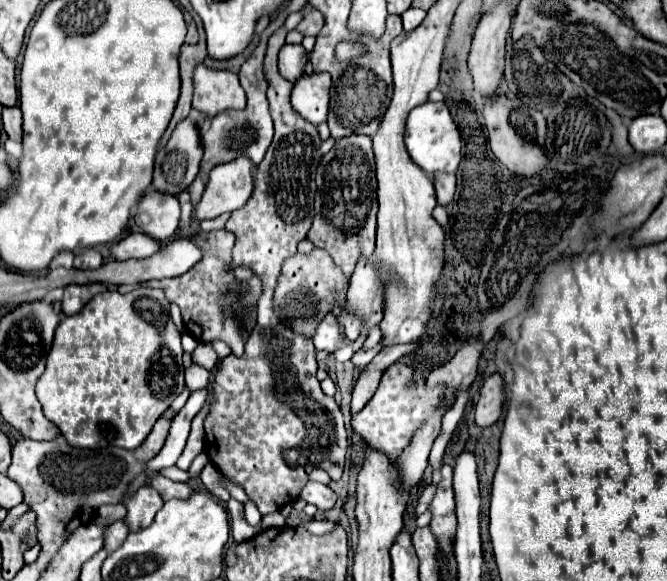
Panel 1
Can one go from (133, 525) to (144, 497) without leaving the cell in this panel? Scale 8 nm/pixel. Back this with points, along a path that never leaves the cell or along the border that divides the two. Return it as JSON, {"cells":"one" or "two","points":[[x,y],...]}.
{"cells":"one","points":[[139,501]]}

